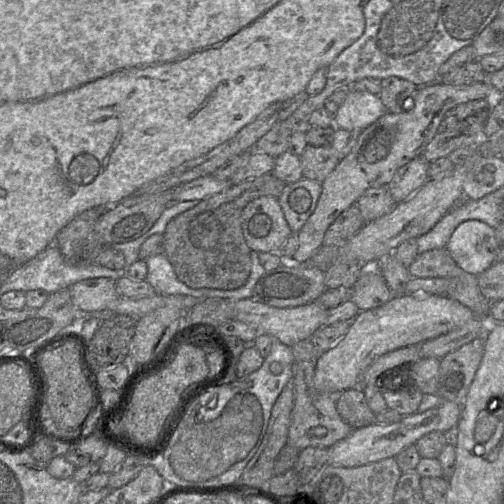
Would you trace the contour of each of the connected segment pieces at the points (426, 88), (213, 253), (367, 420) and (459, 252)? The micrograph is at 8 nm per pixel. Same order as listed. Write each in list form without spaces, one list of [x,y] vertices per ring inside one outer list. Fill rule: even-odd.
[[[487,80],[463,85],[433,82],[418,87],[409,110],[388,111],[362,129],[349,154],[339,160],[335,169],[321,183],[322,191],[316,208],[301,230],[296,233],[298,247],[290,262],[309,263],[313,254],[322,246],[327,229],[342,212],[355,204],[367,189],[387,185],[400,167],[422,156],[425,148],[438,132],[448,110],[471,100],[488,97],[491,97],[491,87]]]
[[[272,173],[264,174],[229,185],[224,191],[200,200],[193,208],[171,219],[163,233],[164,255],[177,278],[193,289],[235,290],[242,287],[251,272],[251,249],[242,232],[242,210],[258,197],[278,198],[285,185]]]
[[[355,387],[336,396],[336,408],[341,418],[353,429],[375,423],[362,387]]]
[[[479,220],[465,221],[455,229],[446,249],[461,270],[478,276],[496,262],[495,231]]]

